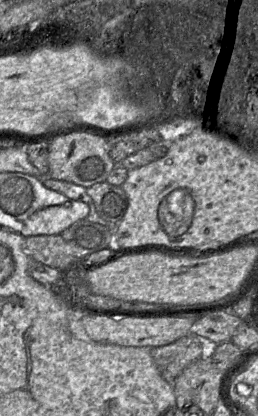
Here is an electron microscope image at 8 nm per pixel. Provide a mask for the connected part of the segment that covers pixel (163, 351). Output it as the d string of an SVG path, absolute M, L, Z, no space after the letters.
M189 333L171 344L151 348L151 356L162 377L173 387L176 378L187 366L204 357L204 346L197 335Z

